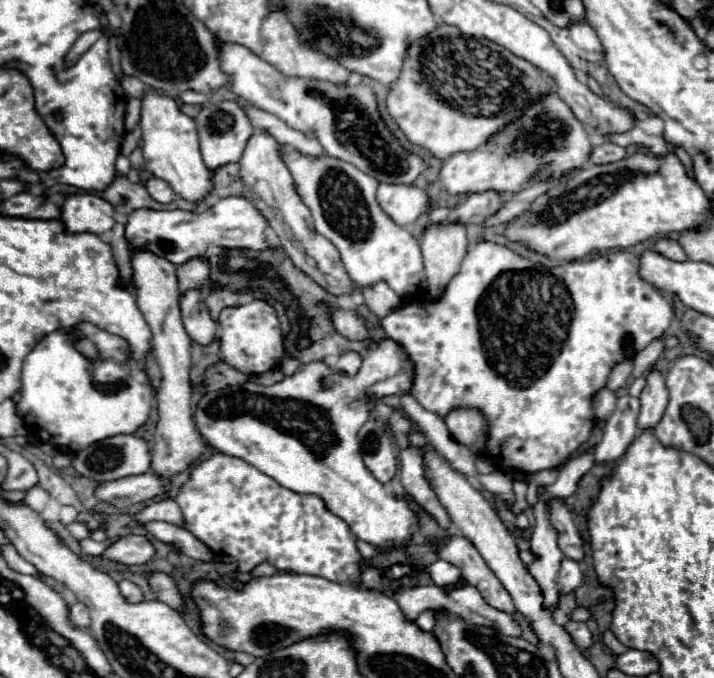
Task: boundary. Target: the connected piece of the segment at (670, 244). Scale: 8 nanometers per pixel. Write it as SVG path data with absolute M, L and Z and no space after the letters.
M660 239L660 241L656 241L654 251L664 255L664 257L668 257L668 259L672 259L672 261L688 261L686 251L674 239Z

